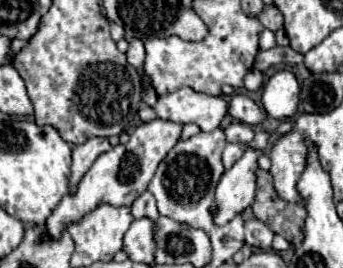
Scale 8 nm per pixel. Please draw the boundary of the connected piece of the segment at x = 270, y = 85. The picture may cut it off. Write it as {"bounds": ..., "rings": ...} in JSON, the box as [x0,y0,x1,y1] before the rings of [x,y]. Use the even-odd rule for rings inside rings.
{"bounds":[261,70,301,120],"rings":[[[277,70],[263,84],[261,102],[265,112],[277,120],[287,120],[295,116],[299,108],[299,92],[301,92],[301,86],[295,74],[289,70]]]}

